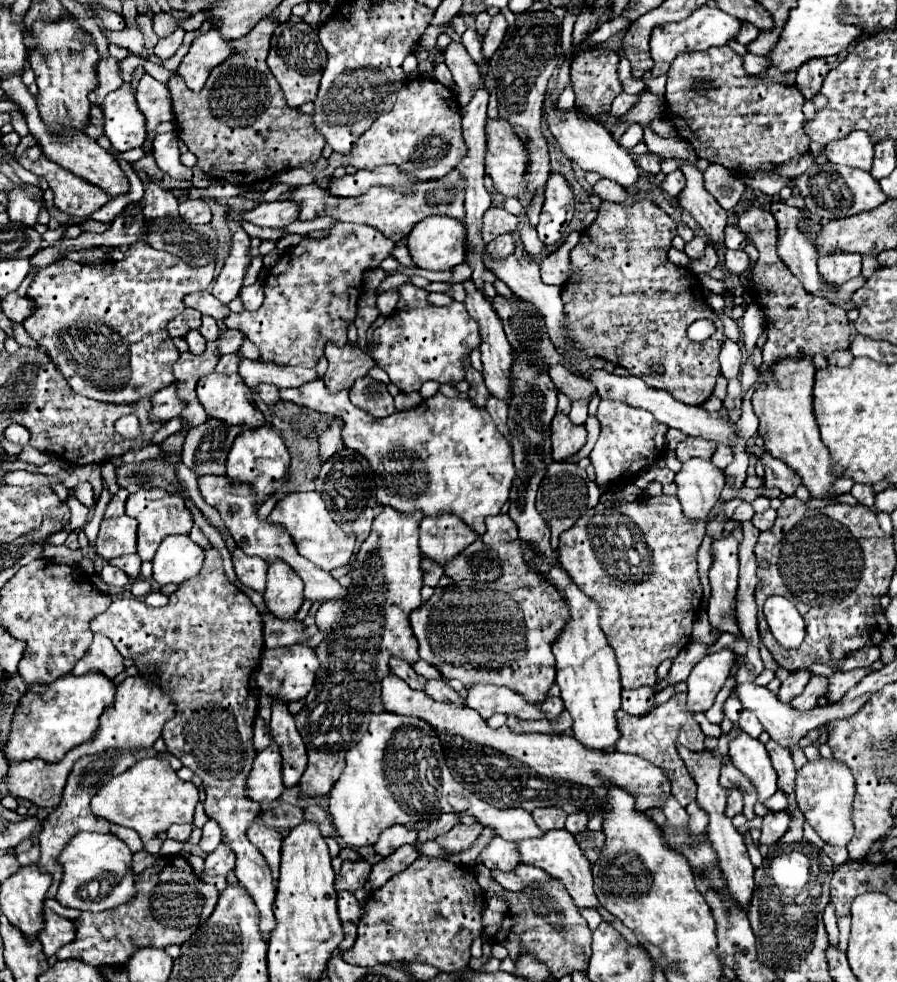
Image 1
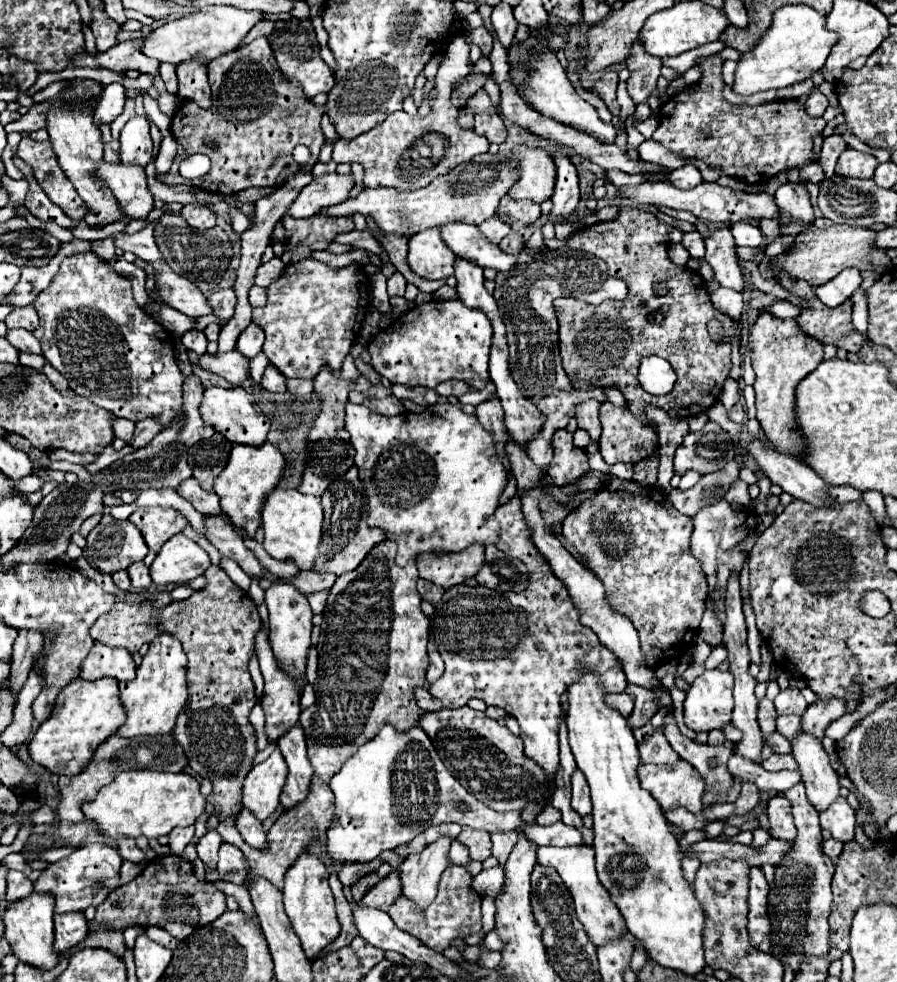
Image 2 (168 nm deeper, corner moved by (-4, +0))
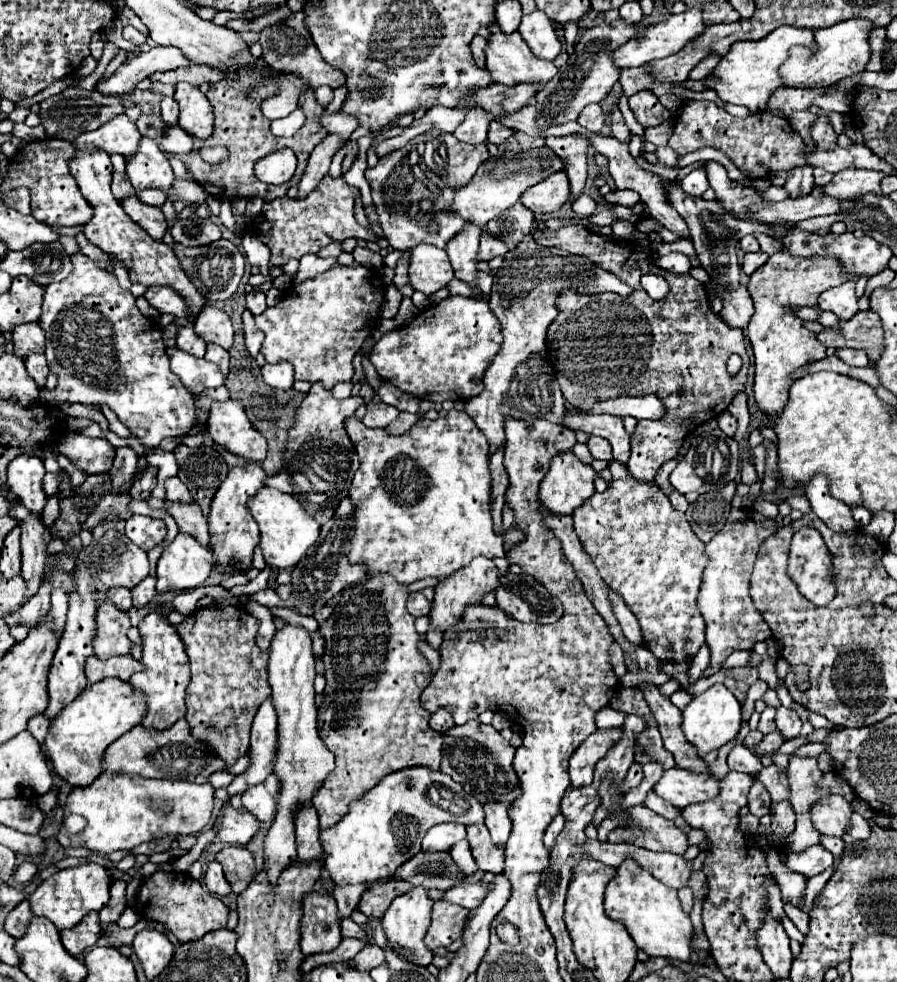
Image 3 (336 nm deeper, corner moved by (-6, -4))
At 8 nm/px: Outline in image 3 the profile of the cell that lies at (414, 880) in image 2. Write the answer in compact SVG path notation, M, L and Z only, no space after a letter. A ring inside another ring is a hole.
M415 886L413 890L397 896L381 920L385 936L393 938L393 942L397 942L397 946L405 946L405 950L413 950L413 958L407 958L407 960L411 960L413 964L421 964L421 966L429 966L431 958L433 958L433 952L429 952L429 948L423 944L423 936L431 922L431 906L433 906L433 900L429 898L427 892L429 892L429 888Z

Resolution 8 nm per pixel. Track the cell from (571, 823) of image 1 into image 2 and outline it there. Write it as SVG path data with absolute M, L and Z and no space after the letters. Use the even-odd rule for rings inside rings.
M575 770L571 774L571 788L573 788L573 798L571 798L571 806L577 814L587 816L591 814L591 800L589 800L589 786L587 780L583 778L581 770Z

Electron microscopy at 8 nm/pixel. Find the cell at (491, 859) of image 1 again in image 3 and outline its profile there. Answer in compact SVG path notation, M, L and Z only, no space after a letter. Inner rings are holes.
M489 804L485 808L485 826L491 832L491 838L495 844L505 844L511 834L511 818L505 810L505 806Z

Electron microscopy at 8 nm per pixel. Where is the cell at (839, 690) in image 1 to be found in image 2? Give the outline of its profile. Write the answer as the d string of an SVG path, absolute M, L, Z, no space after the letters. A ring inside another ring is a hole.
M829 700L829 702L815 702L811 704L803 714L803 726L801 730L807 730L807 734L815 734L815 738L823 740L825 728L841 718L845 714L845 702L843 700Z

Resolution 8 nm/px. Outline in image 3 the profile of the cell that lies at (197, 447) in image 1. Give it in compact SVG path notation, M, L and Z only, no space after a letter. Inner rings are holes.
M179 444L175 450L175 458L179 464L179 478L187 484L195 502L203 508L203 514L209 514L209 506L217 486L225 480L229 466L219 452L209 446L189 448Z

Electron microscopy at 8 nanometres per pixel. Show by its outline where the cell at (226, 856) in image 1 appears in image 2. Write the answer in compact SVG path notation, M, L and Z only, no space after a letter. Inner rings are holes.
M223 842L219 848L217 872L225 882L243 884L247 880L247 862L243 852L237 846Z

